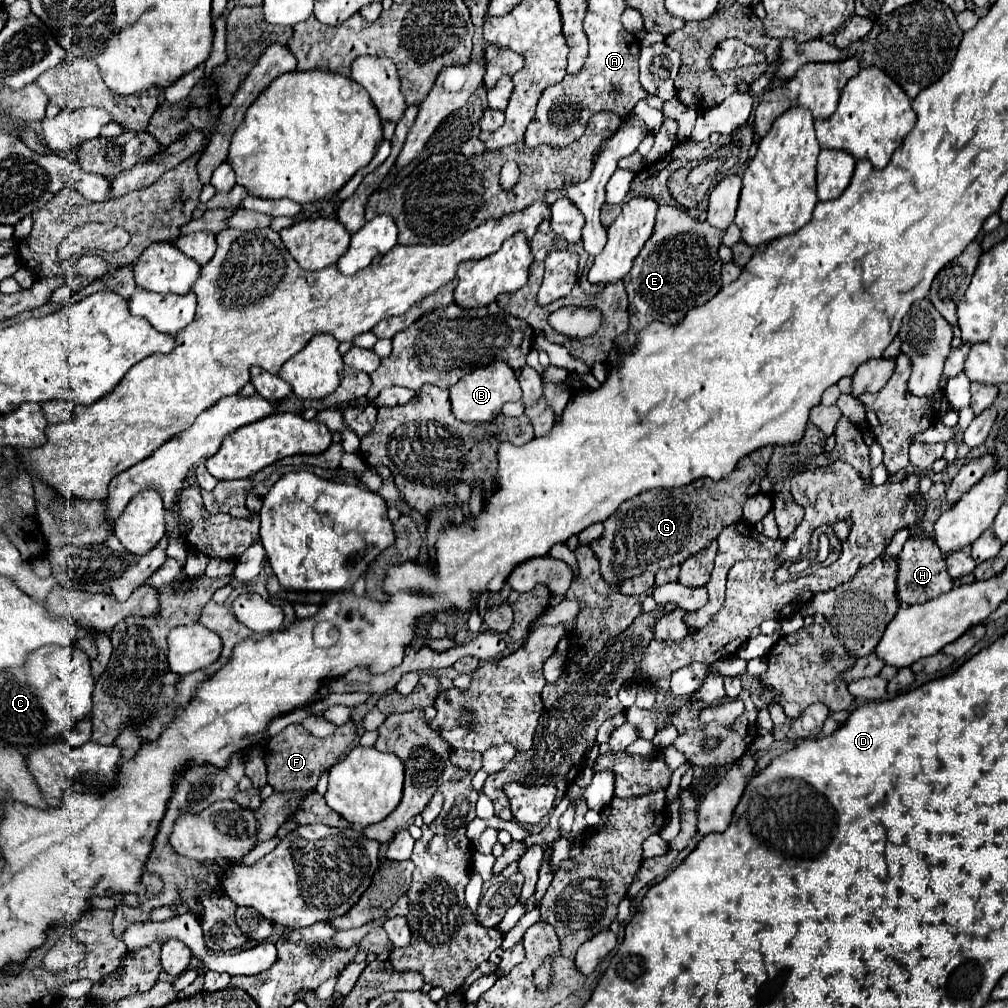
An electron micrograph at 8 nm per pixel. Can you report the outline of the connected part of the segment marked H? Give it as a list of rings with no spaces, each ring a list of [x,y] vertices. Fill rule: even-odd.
[[[926,532],[910,536],[902,548],[902,554],[898,554],[896,562],[898,562],[896,588],[898,588],[898,598],[902,604],[924,604],[948,590],[952,590],[952,578],[946,572],[942,552],[938,550],[934,538],[930,538]]]

